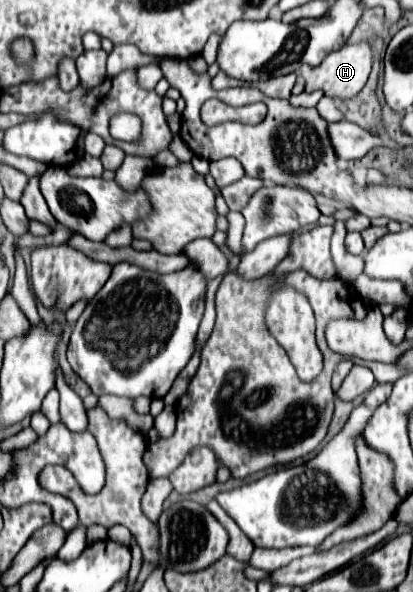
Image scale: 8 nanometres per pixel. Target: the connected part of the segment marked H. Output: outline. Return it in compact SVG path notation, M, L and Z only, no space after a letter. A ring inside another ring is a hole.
M367 41L345 43L339 51L327 55L319 67L301 65L297 75L305 81L305 93L319 89L319 91L323 91L323 95L329 95L331 99L345 101L345 99L351 99L353 95L357 95L365 87L367 77L371 73L371 63L373 63L373 57L371 57L371 49L369 49Z

